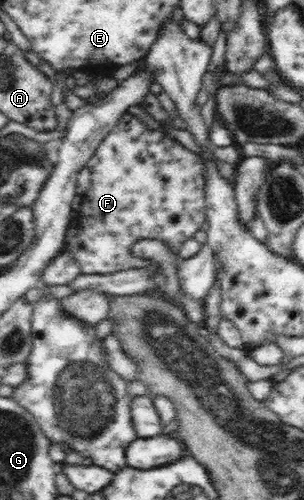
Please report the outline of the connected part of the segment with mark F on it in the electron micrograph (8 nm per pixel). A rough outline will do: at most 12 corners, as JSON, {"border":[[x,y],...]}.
{"border":[[123,115],[87,162],[81,274],[160,267],[207,220],[204,160]]}

